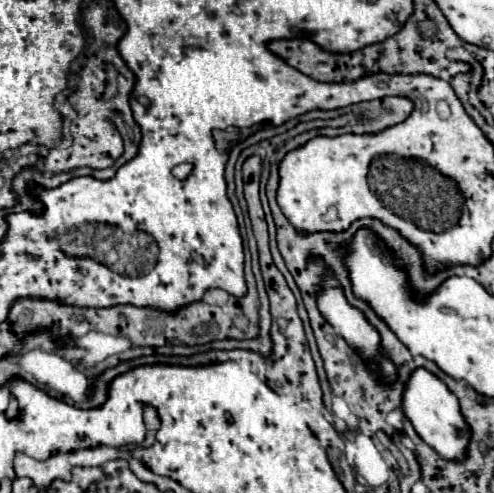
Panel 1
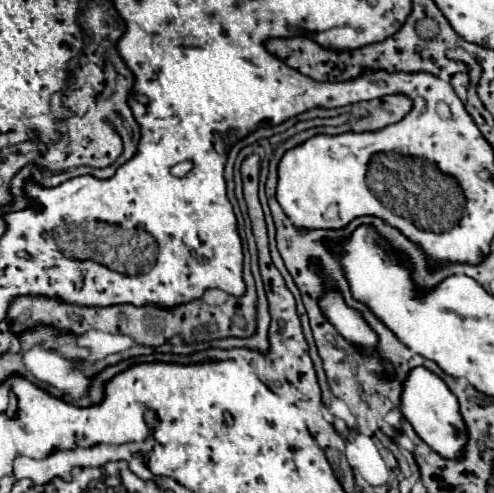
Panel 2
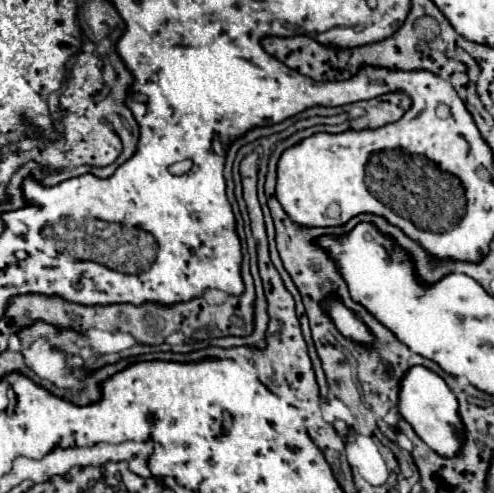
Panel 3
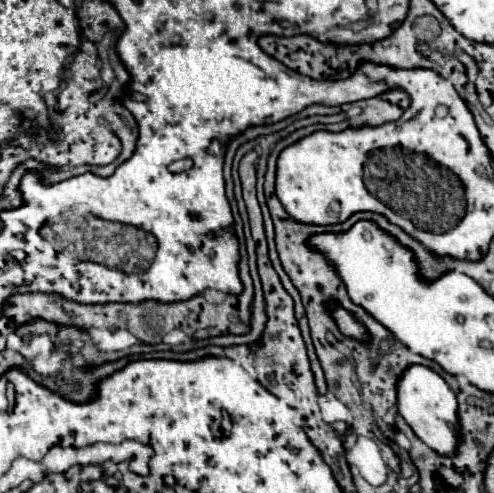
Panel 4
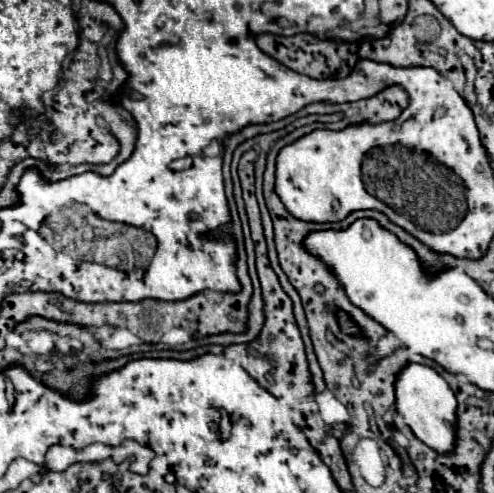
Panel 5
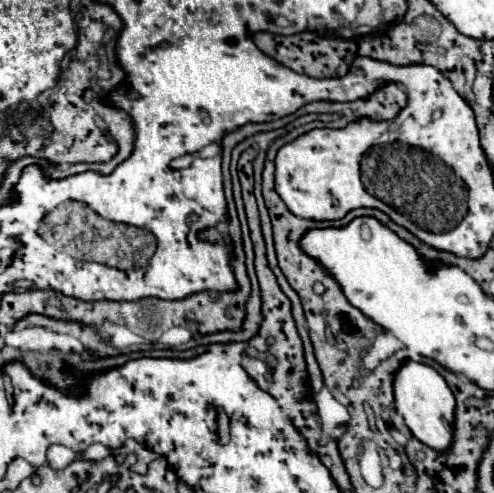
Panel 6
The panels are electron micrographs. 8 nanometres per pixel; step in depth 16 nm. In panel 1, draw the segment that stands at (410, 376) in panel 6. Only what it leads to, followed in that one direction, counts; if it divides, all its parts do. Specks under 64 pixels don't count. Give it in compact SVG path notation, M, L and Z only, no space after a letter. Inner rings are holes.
M416 368L404 388L402 394L402 412L412 422L416 434L434 448L444 460L462 460L468 446L468 424L460 416L460 406L456 396L448 390L448 386L426 368Z

